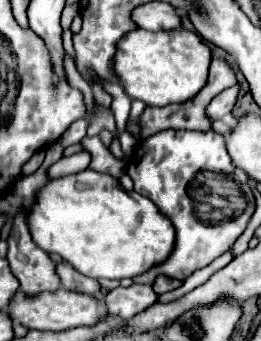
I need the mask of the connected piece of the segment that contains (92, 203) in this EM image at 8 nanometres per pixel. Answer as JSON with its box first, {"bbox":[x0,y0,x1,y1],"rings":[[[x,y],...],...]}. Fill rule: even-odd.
{"bbox":[28,168,174,280],"rings":[[[90,168],[48,180],[30,208],[28,228],[44,252],[60,254],[78,272],[96,280],[134,278],[164,262],[174,248],[174,228],[152,200],[134,190],[128,194],[118,178]]]}

